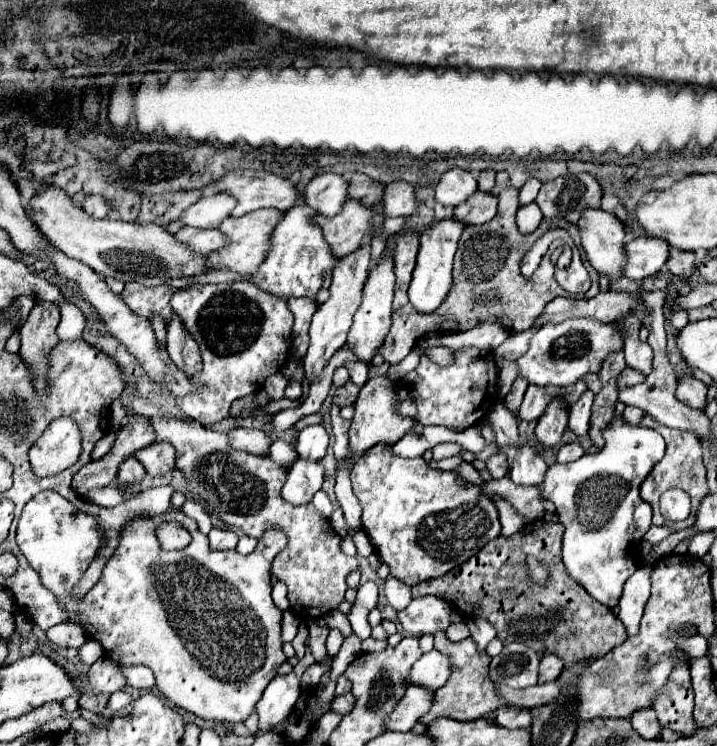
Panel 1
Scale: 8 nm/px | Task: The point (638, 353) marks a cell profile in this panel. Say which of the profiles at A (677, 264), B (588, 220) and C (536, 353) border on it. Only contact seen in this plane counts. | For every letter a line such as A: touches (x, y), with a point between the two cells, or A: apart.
A: apart
B: apart
C: touches (623, 340)

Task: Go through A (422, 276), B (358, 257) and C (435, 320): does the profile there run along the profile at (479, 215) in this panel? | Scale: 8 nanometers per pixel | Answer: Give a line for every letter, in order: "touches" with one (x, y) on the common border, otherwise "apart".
A: touches (458, 221)
B: apart
C: touches (490, 220)

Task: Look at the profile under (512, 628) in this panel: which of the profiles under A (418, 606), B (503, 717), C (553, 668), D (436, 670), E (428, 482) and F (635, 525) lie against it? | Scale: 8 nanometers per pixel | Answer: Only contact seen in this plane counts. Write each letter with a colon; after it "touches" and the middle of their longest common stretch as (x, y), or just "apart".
A: touches (429, 594)
B: apart
C: touches (557, 656)
D: apart
E: touches (457, 565)
F: touches (572, 576)

